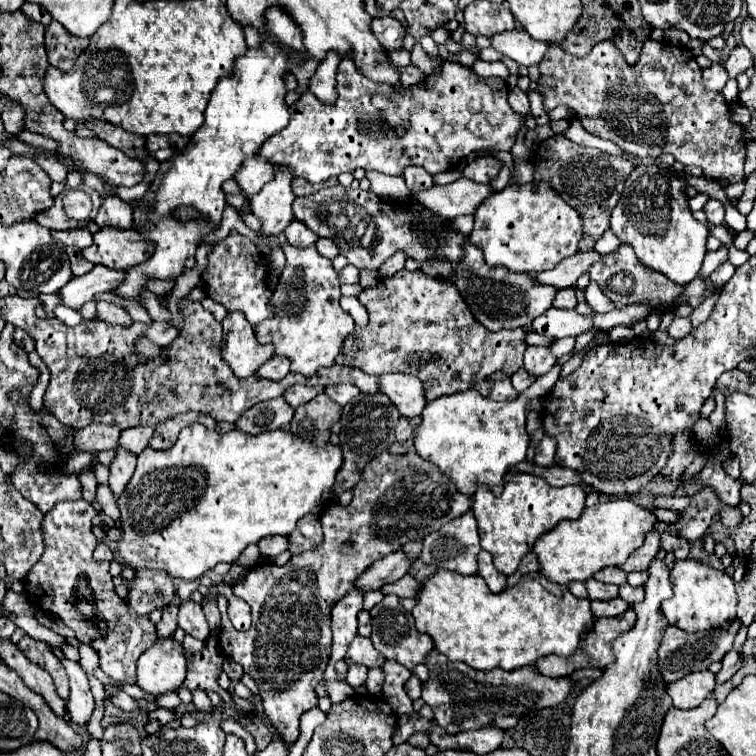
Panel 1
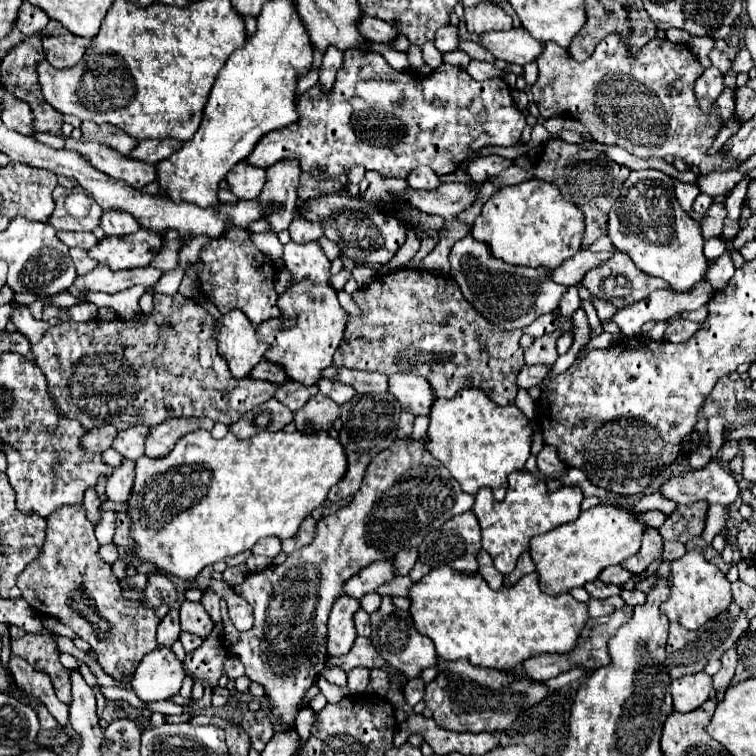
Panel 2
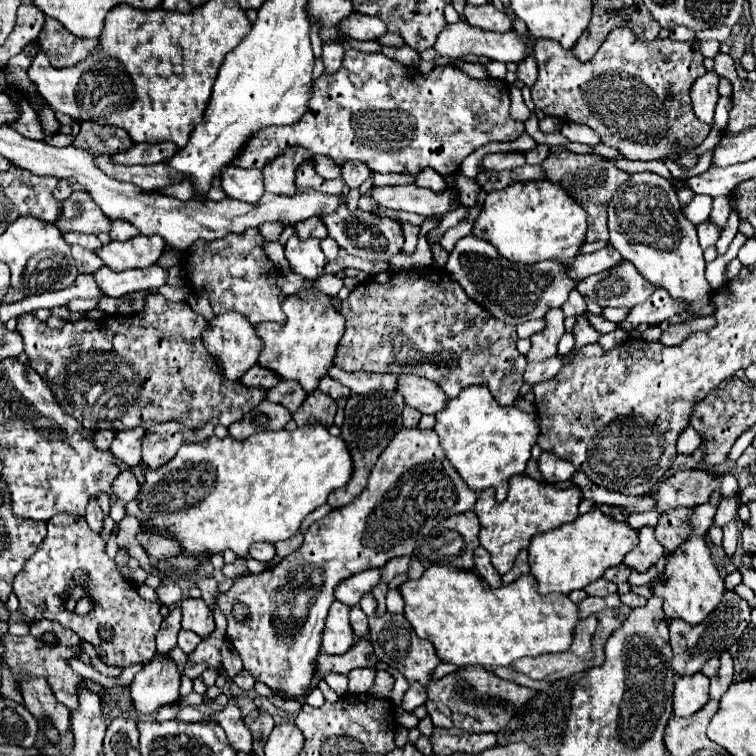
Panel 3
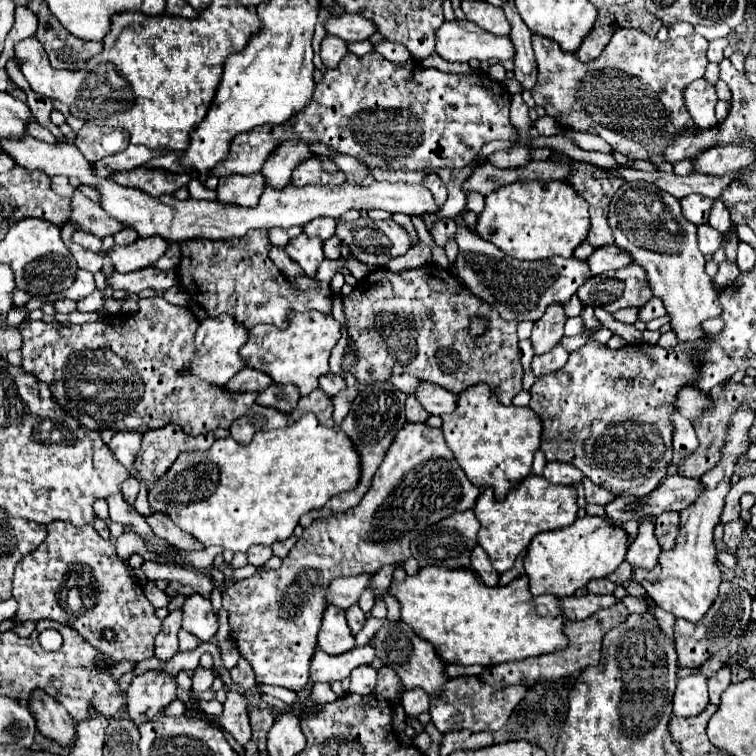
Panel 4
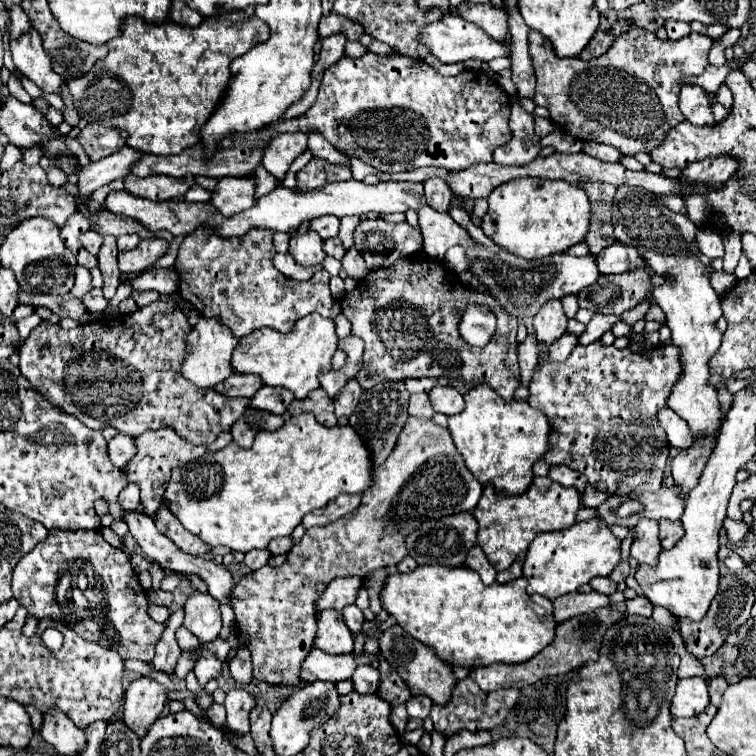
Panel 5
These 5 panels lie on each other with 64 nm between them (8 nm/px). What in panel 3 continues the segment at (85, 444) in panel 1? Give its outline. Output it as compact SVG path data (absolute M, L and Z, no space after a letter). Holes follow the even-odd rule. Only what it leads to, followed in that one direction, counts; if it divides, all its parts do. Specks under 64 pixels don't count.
M98 430L98 432L94 434L94 442L96 442L100 448L104 448L104 450L110 448L112 438L114 438L114 430Z

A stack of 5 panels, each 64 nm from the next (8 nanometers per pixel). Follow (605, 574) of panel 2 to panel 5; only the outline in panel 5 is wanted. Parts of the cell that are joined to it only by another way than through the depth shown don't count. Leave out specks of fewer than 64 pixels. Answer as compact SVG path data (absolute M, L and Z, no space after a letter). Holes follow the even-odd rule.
M622 560L622 562L614 568L614 572L610 574L610 580L614 580L614 582L624 582L624 580L628 578L628 574L630 574L630 564L628 564L628 560Z

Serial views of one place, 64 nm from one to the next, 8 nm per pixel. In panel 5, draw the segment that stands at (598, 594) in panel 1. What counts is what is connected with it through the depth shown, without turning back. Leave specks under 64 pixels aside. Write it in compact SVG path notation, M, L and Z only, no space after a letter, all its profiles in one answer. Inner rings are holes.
M594 578L594 580L590 582L590 586L592 586L596 592L606 594L606 596L610 596L610 594L616 592L616 582L612 582L610 578Z

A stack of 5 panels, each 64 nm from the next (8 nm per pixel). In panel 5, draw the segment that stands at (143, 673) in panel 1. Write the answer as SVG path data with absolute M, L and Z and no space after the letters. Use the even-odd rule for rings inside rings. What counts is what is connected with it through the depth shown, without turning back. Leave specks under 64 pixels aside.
M142 676L140 680L130 682L124 692L122 722L134 734L138 734L138 738L144 738L148 728L162 714L164 704L166 704L166 688L162 688L148 676Z

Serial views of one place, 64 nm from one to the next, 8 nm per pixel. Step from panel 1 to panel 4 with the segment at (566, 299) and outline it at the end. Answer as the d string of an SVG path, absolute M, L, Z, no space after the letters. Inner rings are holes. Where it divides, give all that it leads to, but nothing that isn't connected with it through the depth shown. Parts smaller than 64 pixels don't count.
M574 294L570 300L566 300L562 306L564 306L564 310L566 310L566 316L568 316L568 318L570 318L570 316L580 316L580 312L582 312L582 308L584 308L576 294Z

